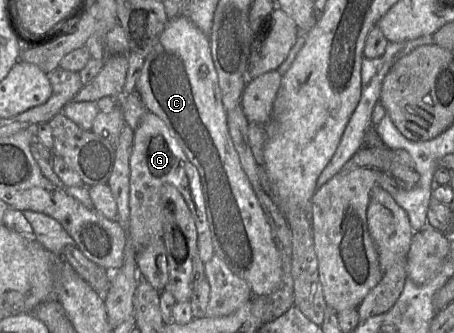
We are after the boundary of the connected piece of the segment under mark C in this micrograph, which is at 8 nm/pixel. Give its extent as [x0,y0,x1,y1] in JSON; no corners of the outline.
[136,16,282,296]

